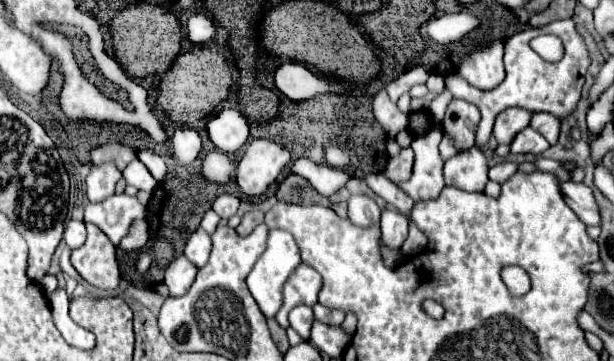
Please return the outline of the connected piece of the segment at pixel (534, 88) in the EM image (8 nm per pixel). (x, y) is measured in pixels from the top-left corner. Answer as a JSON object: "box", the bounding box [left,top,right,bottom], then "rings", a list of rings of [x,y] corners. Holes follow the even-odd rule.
{"box":[445,18,589,147],"rings":[[[569,18],[554,21],[544,27],[529,28],[516,33],[513,37],[509,37],[505,41],[505,71],[507,71],[507,77],[505,77],[505,81],[497,89],[491,89],[491,91],[475,89],[473,85],[469,85],[457,73],[451,75],[445,81],[445,87],[451,91],[453,97],[471,101],[473,105],[479,107],[479,111],[481,111],[481,123],[479,123],[479,129],[477,129],[477,141],[475,141],[475,145],[477,147],[483,147],[489,141],[489,137],[491,137],[495,117],[503,109],[507,109],[507,107],[523,107],[523,109],[529,109],[533,113],[547,111],[547,113],[553,113],[559,119],[563,119],[565,115],[569,115],[575,109],[577,101],[581,99],[581,89],[583,89],[583,83],[585,83],[585,77],[583,75],[587,73],[587,67],[589,67],[589,53],[585,49],[583,39],[575,31],[574,21]],[[543,34],[555,35],[563,41],[565,55],[563,55],[561,61],[547,63],[547,61],[543,61],[531,49],[529,41]]]}

